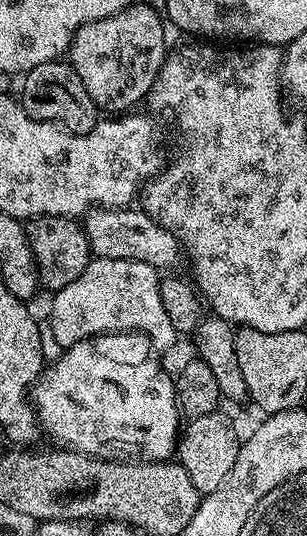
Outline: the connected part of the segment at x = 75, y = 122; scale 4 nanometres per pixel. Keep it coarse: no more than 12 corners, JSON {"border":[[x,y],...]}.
{"border":[[69,62],[25,72],[30,119],[87,135],[100,108]]}

